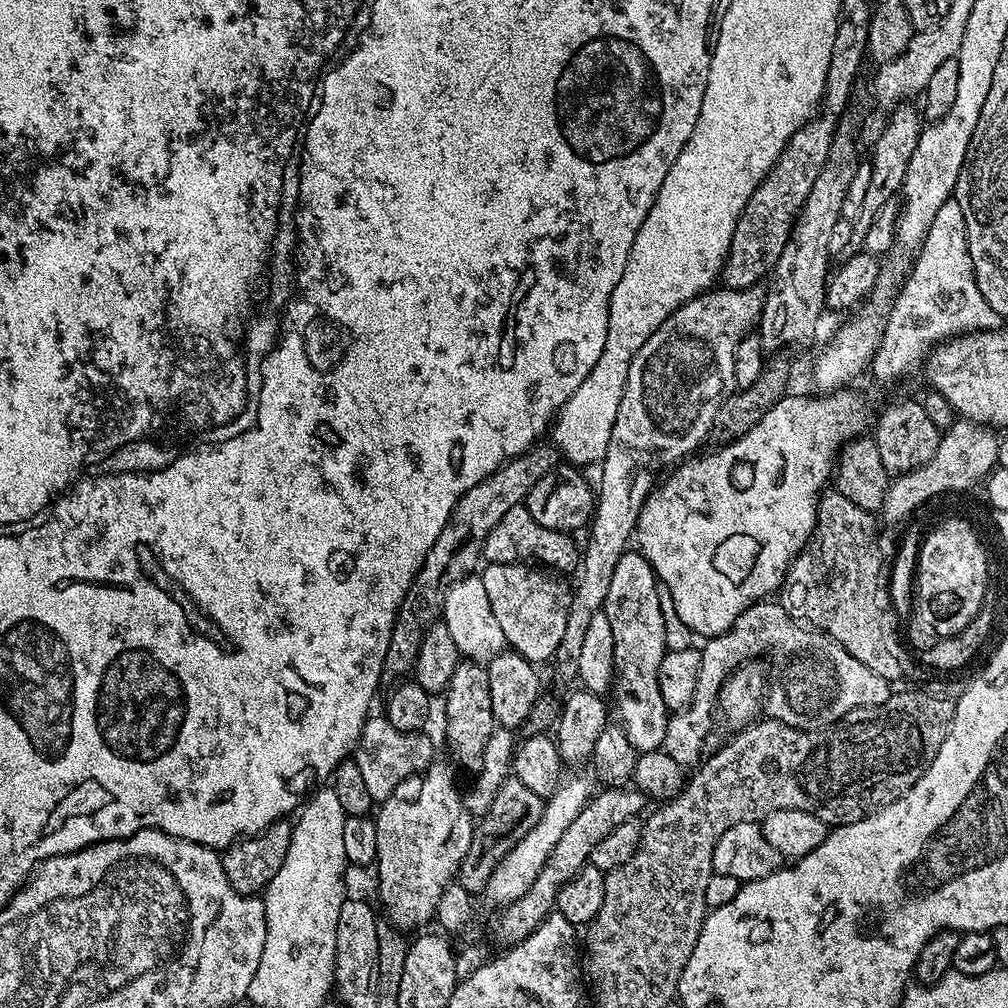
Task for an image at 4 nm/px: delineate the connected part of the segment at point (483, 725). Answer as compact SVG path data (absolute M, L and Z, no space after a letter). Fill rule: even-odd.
M465 659L454 670L454 678L450 678L444 698L444 732L448 735L448 748L453 756L451 759L475 769L481 763L493 728L497 726L490 706L490 678L487 667L475 660Z

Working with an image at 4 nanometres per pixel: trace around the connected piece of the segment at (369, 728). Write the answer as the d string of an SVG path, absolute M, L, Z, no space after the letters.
M369 718L364 721L364 728L360 731L360 741L356 743L354 759L358 770L362 770L362 778L366 782L366 787L370 790L373 801L383 802L393 795L401 787L399 786L403 780L419 777L428 771L428 767L437 759L436 748L432 745L432 740L428 736L424 736L423 731L419 732L403 732L394 726L390 726L387 718Z

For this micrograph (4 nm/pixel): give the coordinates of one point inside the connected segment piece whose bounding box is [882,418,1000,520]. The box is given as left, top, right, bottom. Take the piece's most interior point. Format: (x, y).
(967, 451)

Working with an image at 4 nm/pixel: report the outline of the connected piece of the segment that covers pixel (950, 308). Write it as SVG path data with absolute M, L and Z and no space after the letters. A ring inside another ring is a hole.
M954 198L946 201L942 210L938 210L914 267L890 307L886 312L880 345L870 365L870 372L880 380L896 380L911 368L919 369L937 344L953 336L1001 327L999 314L990 310L986 298L982 298L982 290L978 290L970 262L966 218L962 214L962 206L958 206ZM943 296L944 304L940 304Z

